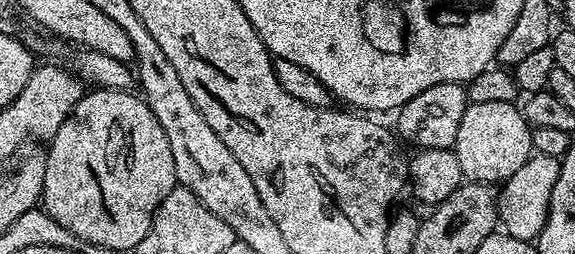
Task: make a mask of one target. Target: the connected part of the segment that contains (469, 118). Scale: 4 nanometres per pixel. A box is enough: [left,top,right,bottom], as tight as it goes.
[453,102,532,184]

